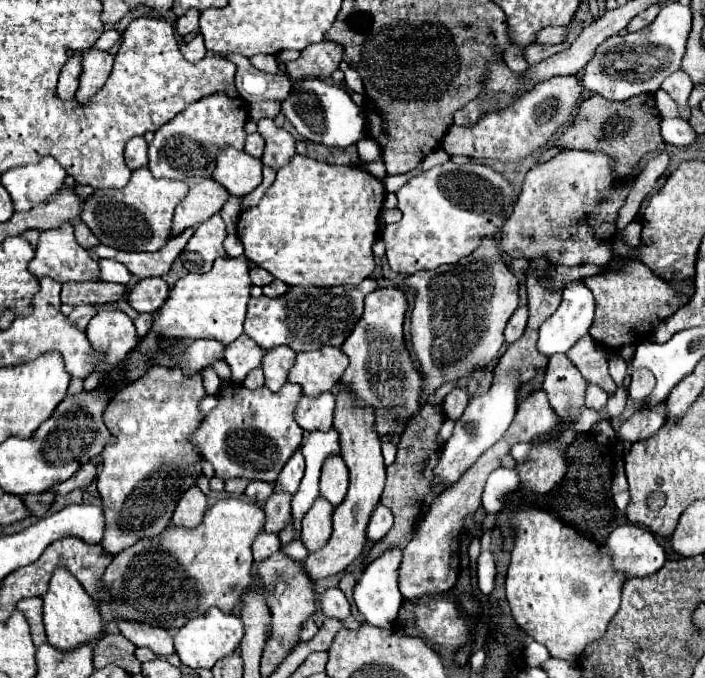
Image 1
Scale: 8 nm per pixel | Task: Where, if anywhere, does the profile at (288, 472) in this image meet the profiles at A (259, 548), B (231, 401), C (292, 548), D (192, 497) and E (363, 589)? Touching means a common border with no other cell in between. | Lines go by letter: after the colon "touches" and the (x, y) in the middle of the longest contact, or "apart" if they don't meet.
A: apart
B: touches (285, 465)
C: apart
D: apart
E: apart

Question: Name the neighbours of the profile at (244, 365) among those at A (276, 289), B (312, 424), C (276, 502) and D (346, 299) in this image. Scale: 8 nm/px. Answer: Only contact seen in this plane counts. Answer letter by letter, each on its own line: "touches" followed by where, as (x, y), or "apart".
A: apart
B: apart
C: apart
D: touches (254, 341)

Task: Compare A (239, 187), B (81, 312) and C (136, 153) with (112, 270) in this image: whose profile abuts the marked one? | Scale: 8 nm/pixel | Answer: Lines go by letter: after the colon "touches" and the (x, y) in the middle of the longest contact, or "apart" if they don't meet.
A: apart
B: apart
C: apart

